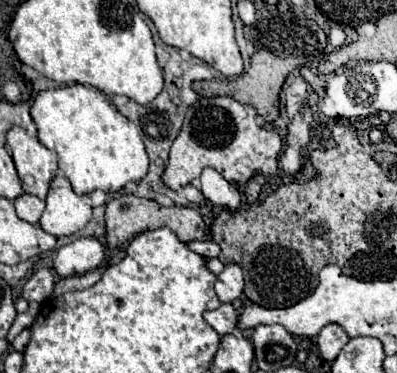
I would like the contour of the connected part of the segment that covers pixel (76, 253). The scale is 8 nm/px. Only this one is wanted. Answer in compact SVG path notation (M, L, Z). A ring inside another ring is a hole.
M78 238L54 254L54 270L60 276L78 276L102 266L106 258L104 244L98 238Z

